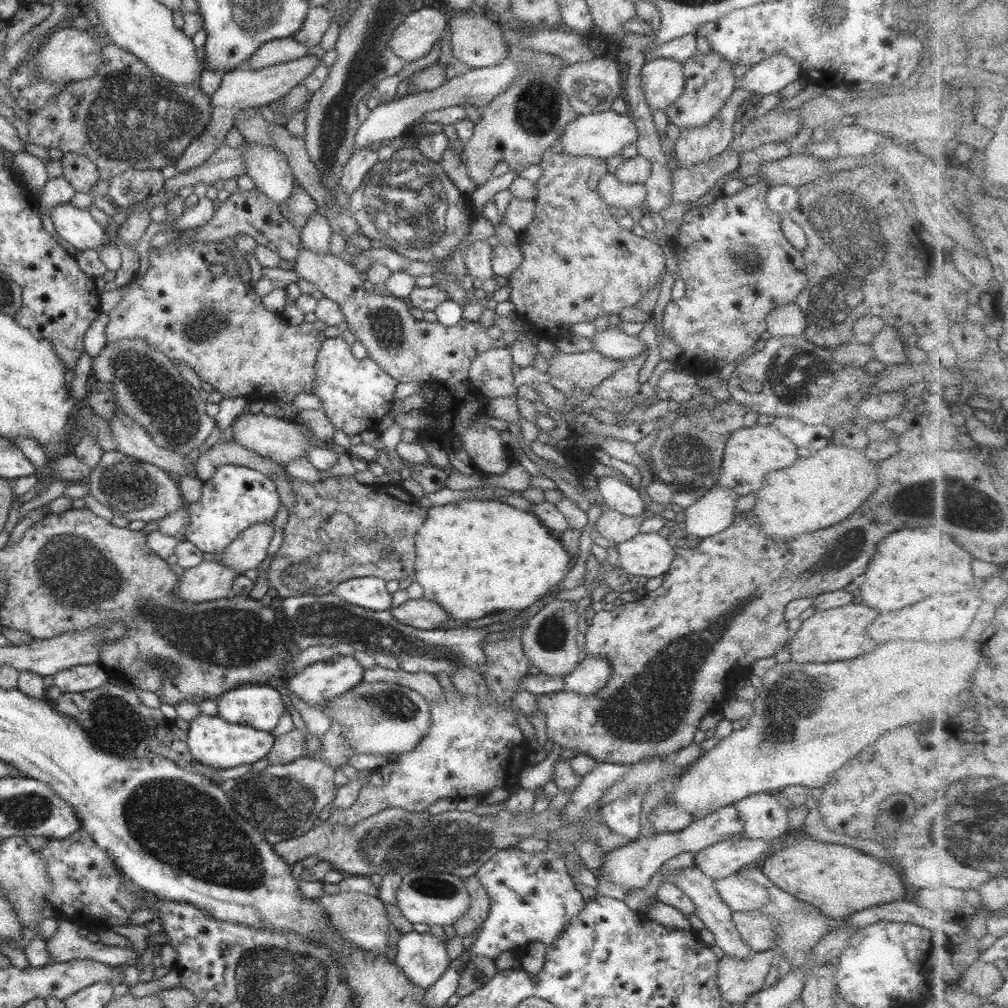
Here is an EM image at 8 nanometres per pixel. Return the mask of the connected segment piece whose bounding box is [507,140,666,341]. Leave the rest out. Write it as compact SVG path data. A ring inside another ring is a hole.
M557 140L544 152L539 166L542 176L537 182L535 217L523 231L526 246L524 238L518 238L523 259L510 274L510 296L507 300L514 304L525 329L540 340L551 341L571 334L579 322L594 321L598 316L618 314L626 306L637 306L639 300L659 281L666 267L662 247L621 227L611 208L598 195L598 184L607 173L605 159L568 154Z

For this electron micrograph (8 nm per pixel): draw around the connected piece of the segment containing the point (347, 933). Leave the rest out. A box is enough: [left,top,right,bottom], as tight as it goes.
[314,892,390,956]

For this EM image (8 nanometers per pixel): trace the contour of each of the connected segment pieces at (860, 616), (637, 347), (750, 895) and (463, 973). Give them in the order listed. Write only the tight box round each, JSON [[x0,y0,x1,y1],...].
[[787,604,878,664],[591,324,646,360],[714,874,769,912],[455,955,498,997]]

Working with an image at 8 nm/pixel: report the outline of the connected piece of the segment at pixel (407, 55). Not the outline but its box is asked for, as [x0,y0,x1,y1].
[388,7,448,64]

